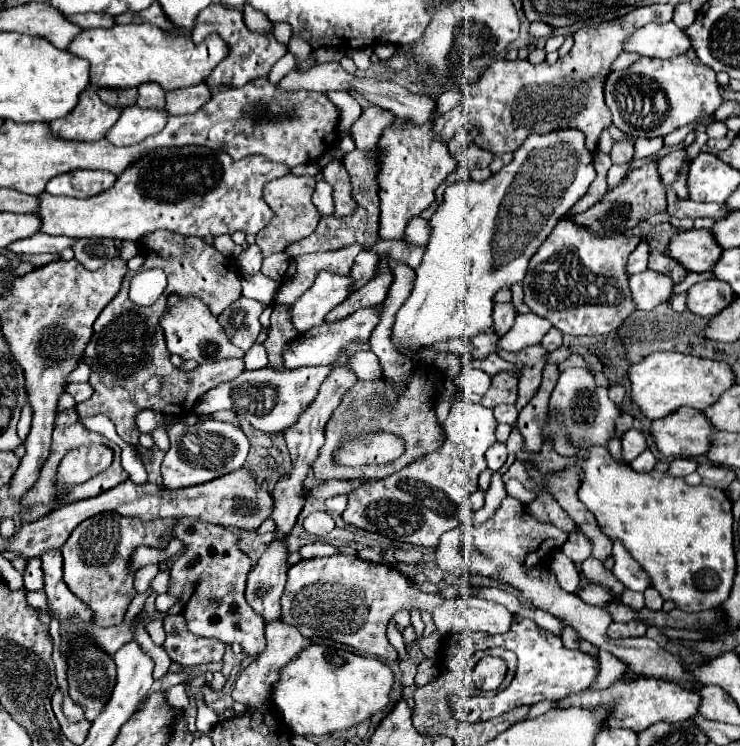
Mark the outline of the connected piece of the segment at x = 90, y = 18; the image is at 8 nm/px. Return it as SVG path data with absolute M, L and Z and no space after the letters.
M83 13L83 15L69 15L73 23L79 23L83 29L93 29L93 27L113 27L115 17L107 13Z

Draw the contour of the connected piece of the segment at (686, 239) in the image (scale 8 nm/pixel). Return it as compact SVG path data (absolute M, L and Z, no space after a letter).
M707 229L703 231L683 231L671 239L667 255L677 259L689 271L711 271L719 261L723 249L715 241L715 235Z

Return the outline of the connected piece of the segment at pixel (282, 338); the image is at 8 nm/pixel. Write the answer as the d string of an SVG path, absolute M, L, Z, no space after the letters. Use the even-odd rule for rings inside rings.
M275 305L271 313L271 329L267 341L263 343L269 357L269 369L285 371L283 367L283 351L291 339L297 339L299 331L291 323L291 307L289 305Z

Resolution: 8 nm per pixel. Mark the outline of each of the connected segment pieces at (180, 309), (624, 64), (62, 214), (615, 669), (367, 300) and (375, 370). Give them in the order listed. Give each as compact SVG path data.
M169 299L169 311L163 317L163 329L167 339L167 349L181 359L195 359L197 363L207 361L221 361L221 359L243 359L245 351L235 347L231 339L225 335L223 327L219 325L217 317L211 315L207 305L203 305L199 299Z
M621 53L617 59L615 59L615 63L611 65L611 71L615 71L615 69L627 69L629 65L633 65L635 61L639 61L641 57L639 57L639 53Z
M207 147L159 149L151 155L143 155L143 159L123 171L111 191L103 191L91 199L41 193L41 231L75 239L111 237L117 241L139 241L141 235L157 229L201 239L207 235L217 237L221 233L233 233L237 229L259 233L275 217L273 209L263 201L263 185L287 173L291 173L291 169L285 163L269 161L263 155L247 155L235 161L227 153Z
M603 651L603 661L601 661L599 677L595 679L595 683L587 691L607 689L607 687L615 685L619 679L623 679L623 675L625 675L625 665L619 659L615 659L611 653Z
M387 271L387 275L375 275L367 285L363 285L359 291L355 291L355 295L351 295L351 299L347 299L347 303L341 303L339 307L335 307L335 311L331 311L331 315L327 315L327 321L337 323L337 321L353 315L361 307L371 307L371 305L383 303L387 299L391 281L393 281L391 271Z
M357 351L348 362L351 371L359 380L375 379L381 375L379 359L373 351Z

